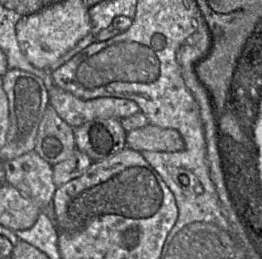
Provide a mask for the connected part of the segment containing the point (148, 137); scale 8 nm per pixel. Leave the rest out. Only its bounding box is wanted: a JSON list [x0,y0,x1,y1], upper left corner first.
[126,125,185,152]

